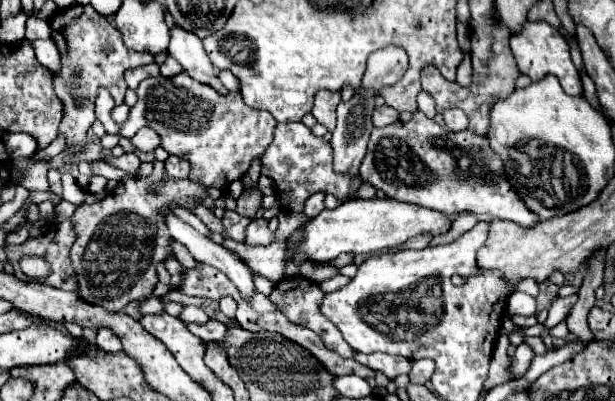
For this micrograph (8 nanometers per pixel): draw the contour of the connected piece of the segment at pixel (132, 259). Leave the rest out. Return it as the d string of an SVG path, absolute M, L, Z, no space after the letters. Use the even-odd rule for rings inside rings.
M154 159L152 165L154 171L150 177L132 177L118 181L118 185L102 201L92 203L94 209L90 209L90 205L86 203L80 205L74 213L76 241L72 245L70 259L76 271L78 297L82 297L82 301L90 305L102 305L112 313L118 313L132 301L148 297L158 283L156 267L158 263L164 263L172 253L172 235L170 231L166 231L166 223L160 215L162 209L172 211L172 205L180 205L192 211L194 205L202 203L204 207L214 211L214 199L208 195L206 187L190 179L170 181L156 195L152 195L148 187L152 181L158 181L158 177L162 177L164 163ZM86 273L94 273L94 281L98 281L98 285L82 285L82 277L86 277Z

